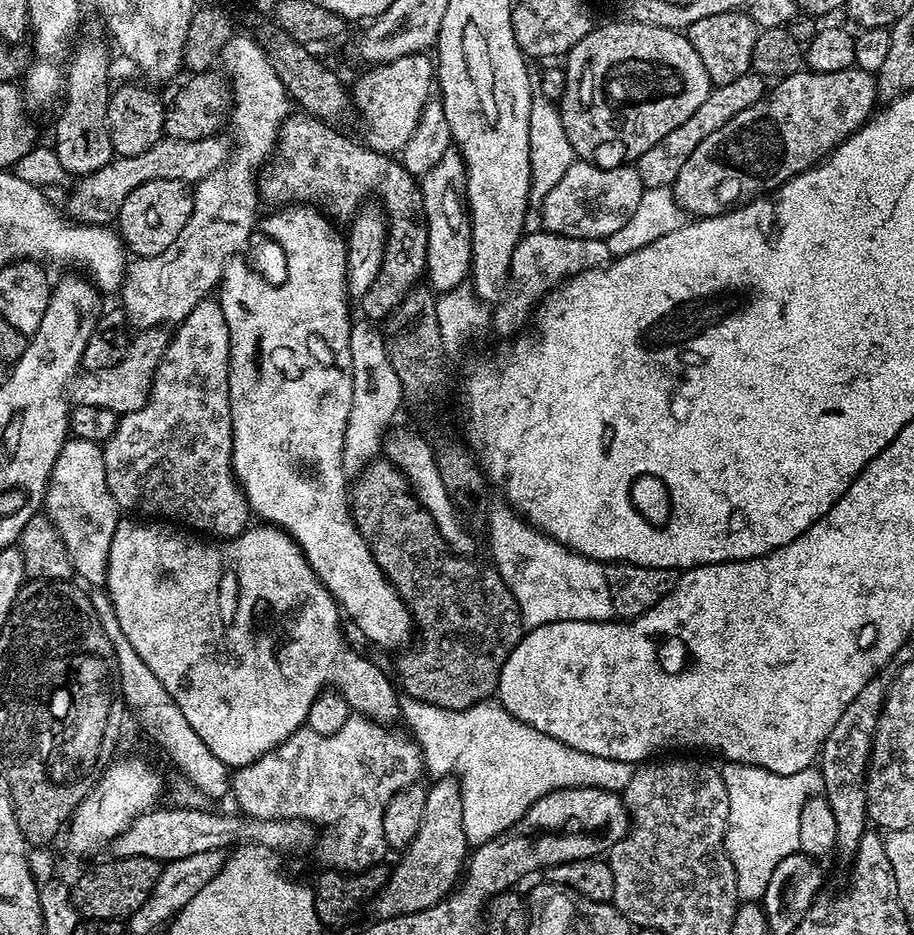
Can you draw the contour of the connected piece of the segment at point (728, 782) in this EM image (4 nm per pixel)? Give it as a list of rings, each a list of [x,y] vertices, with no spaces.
[[[731,762],[720,768],[720,776],[724,779],[728,799],[724,846],[730,862],[740,865],[736,869],[737,881],[766,886],[770,874],[774,874],[774,866],[800,847],[798,804],[792,801],[793,777],[755,768],[752,764]]]

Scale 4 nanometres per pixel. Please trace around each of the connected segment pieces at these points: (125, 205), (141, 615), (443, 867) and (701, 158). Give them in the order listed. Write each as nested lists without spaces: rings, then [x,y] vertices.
[[[151,180],[138,186],[122,202],[118,213],[118,235],[129,253],[137,257],[162,254],[178,238],[192,212],[192,198],[185,181]]]
[[[124,518],[119,521],[116,525],[116,529],[113,531],[112,541],[109,544],[106,569],[106,577],[108,576],[108,596],[112,599],[112,612],[116,615],[116,624],[120,627],[120,632],[124,635],[125,642],[132,647],[133,654],[141,660],[139,663],[143,665],[145,669],[148,669],[150,674],[157,679],[157,682],[164,687],[166,694],[168,694],[173,700],[178,710],[182,712],[182,717],[186,718],[190,726],[193,727],[194,733],[198,734],[198,736],[202,738],[202,742],[206,744],[206,748],[210,750],[210,753],[214,754],[214,757],[220,759],[221,762],[227,765],[229,769],[235,770],[237,768],[243,768],[245,764],[251,764],[256,757],[263,756],[264,753],[268,752],[272,748],[275,748],[276,736],[282,736],[287,740],[288,738],[284,732],[291,736],[292,734],[288,728],[291,728],[292,730],[292,724],[295,724],[298,728],[300,727],[300,725],[296,723],[296,720],[299,720],[301,724],[304,724],[304,721],[300,718],[300,716],[305,718],[307,721],[310,704],[316,700],[318,693],[324,688],[324,686],[320,683],[320,676],[348,676],[348,668],[364,668],[364,672],[368,672],[368,665],[370,665],[372,660],[368,661],[367,664],[360,664],[360,655],[358,659],[352,660],[353,649],[351,647],[346,646],[344,649],[339,648],[340,640],[336,637],[336,627],[339,626],[340,620],[342,621],[341,609],[338,607],[336,601],[332,599],[331,594],[328,593],[328,588],[326,585],[316,577],[316,572],[308,564],[307,558],[304,557],[303,550],[297,546],[295,540],[293,540],[283,528],[278,528],[275,526],[260,526],[264,528],[255,528],[255,526],[249,526],[245,528],[239,536],[224,538],[219,542],[209,542],[207,539],[201,538],[199,535],[193,534],[191,531],[181,530],[175,523],[172,522],[161,522],[156,518],[149,519],[147,522],[149,524],[143,524],[140,520],[126,520],[126,518]]]
[[[452,782],[449,788],[436,784],[424,793],[424,813],[416,836],[403,849],[400,865],[388,874],[388,883],[375,897],[376,916],[405,916],[421,912],[439,904],[453,891],[452,883],[462,872],[462,865],[469,855],[470,845],[462,830],[462,798],[459,783]]]
[[[803,70],[804,72],[796,72],[793,76],[788,76],[776,89],[769,91],[764,99],[752,104],[746,110],[742,110],[738,114],[734,114],[734,118],[730,118],[730,122],[726,122],[726,126],[718,126],[718,130],[714,130],[712,134],[706,134],[706,138],[702,138],[702,142],[698,142],[698,146],[694,146],[694,152],[686,158],[686,162],[682,162],[682,166],[675,174],[675,179],[671,181],[670,187],[676,195],[676,200],[691,215],[696,218],[705,218],[708,216],[719,216],[721,212],[729,211],[739,205],[748,203],[749,200],[767,193],[769,190],[775,190],[780,185],[785,184],[791,176],[796,176],[800,172],[804,172],[808,168],[820,163],[820,161],[840,143],[849,134],[861,127],[862,121],[865,119],[864,111],[871,106],[874,98],[877,99],[876,78],[871,71],[841,70],[838,72],[820,73],[811,70]]]

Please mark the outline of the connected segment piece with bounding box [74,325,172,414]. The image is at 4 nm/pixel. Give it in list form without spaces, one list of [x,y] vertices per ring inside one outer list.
[[[167,325],[137,331],[134,334],[136,336],[125,343],[118,359],[106,367],[84,374],[86,376],[80,382],[81,390],[74,398],[75,403],[99,410],[110,410],[115,414],[140,409],[147,400],[151,374],[155,371],[158,357],[164,351],[167,341],[171,339],[171,333]]]

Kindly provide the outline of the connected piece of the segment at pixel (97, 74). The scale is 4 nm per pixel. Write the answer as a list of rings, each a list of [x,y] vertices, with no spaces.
[[[84,44],[76,52],[72,65],[66,68],[66,97],[64,113],[56,120],[57,161],[69,177],[83,178],[102,170],[114,158],[108,137],[106,113],[108,111],[108,56],[96,44]]]

